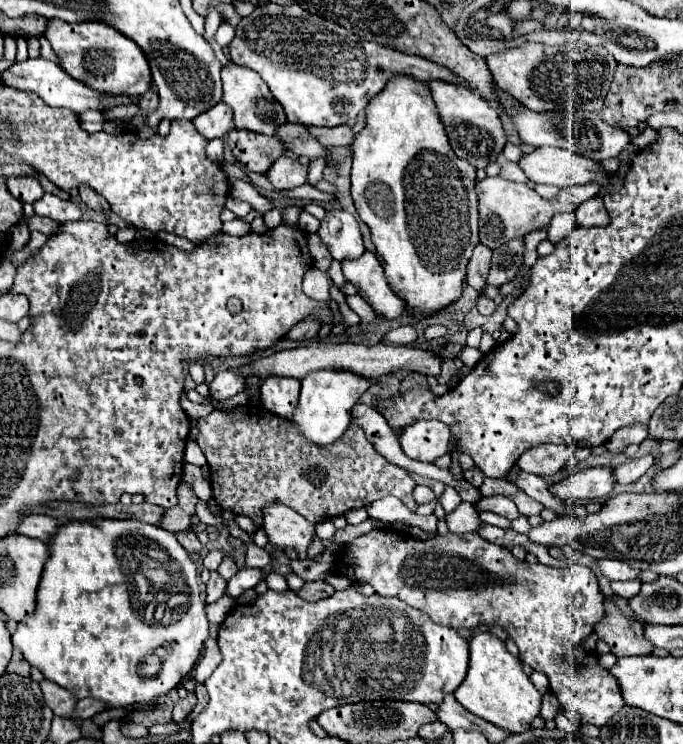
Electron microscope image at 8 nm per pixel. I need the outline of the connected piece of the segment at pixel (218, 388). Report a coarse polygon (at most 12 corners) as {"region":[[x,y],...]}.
{"region":[[222,371],[210,385],[210,397],[226,401],[246,389],[244,375]]}

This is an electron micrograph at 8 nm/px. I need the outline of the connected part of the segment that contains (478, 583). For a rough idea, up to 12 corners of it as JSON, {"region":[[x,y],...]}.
{"region":[[372,529],[332,573],[438,625],[502,627],[562,707],[604,727],[620,685],[582,641],[594,571],[478,533]]}

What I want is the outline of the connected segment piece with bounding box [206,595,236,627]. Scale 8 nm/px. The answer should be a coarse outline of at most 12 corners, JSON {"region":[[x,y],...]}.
{"region":[[224,595],[206,605],[210,625],[220,627],[234,607],[234,599]]}

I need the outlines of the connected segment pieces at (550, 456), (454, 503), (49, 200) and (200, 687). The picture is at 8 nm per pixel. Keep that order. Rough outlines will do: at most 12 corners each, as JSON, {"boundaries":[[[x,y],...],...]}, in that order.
{"boundaries":[[[538,445],[524,451],[516,465],[540,477],[566,465],[574,447]],[[446,487],[444,495],[438,499],[450,515],[460,503],[460,495]],[[48,193],[34,203],[36,215],[58,223],[78,221],[76,203]],[[196,683],[197,703],[190,713],[194,720],[209,701],[204,684]]]}

